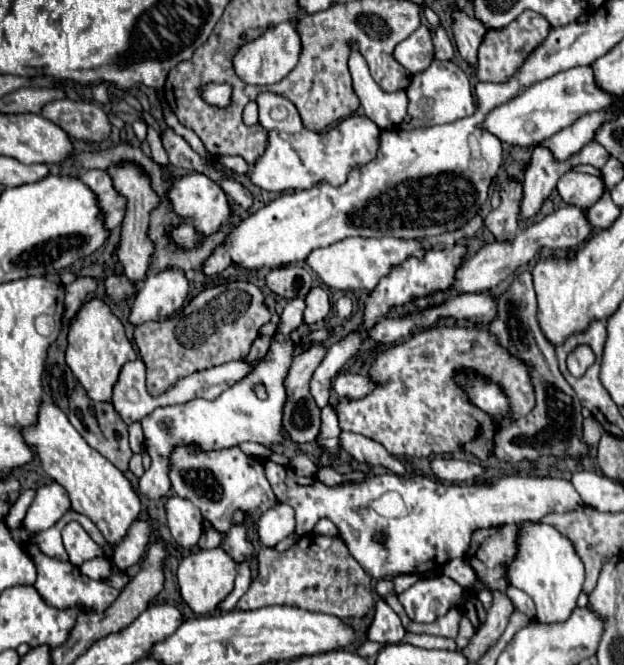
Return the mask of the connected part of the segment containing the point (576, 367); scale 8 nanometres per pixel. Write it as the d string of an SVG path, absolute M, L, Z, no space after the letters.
M579 346L573 354L569 354L567 358L567 368L573 376L581 378L585 374L585 370L595 362L595 354L589 350L589 346Z

